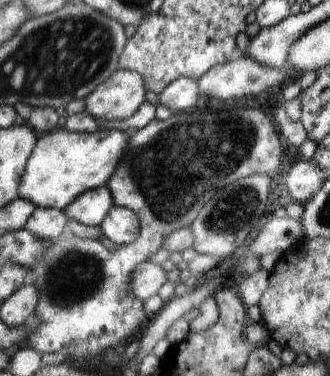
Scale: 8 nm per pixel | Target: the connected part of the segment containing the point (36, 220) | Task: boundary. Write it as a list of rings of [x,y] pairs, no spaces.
[[[37,207],[32,212],[25,228],[38,239],[52,244],[64,232],[68,220],[65,210]]]

